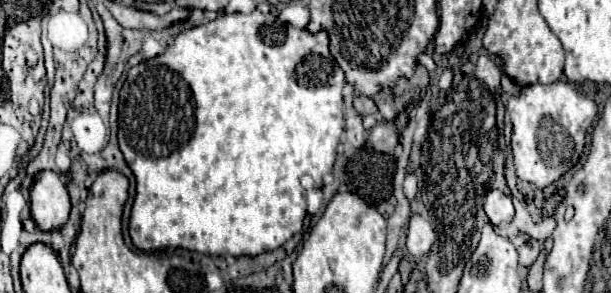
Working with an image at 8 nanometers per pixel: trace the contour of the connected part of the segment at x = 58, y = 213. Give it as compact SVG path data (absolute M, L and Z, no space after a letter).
M41 171L35 175L35 181L29 189L31 195L31 217L37 227L43 231L59 229L71 211L69 193L65 179L55 171Z

